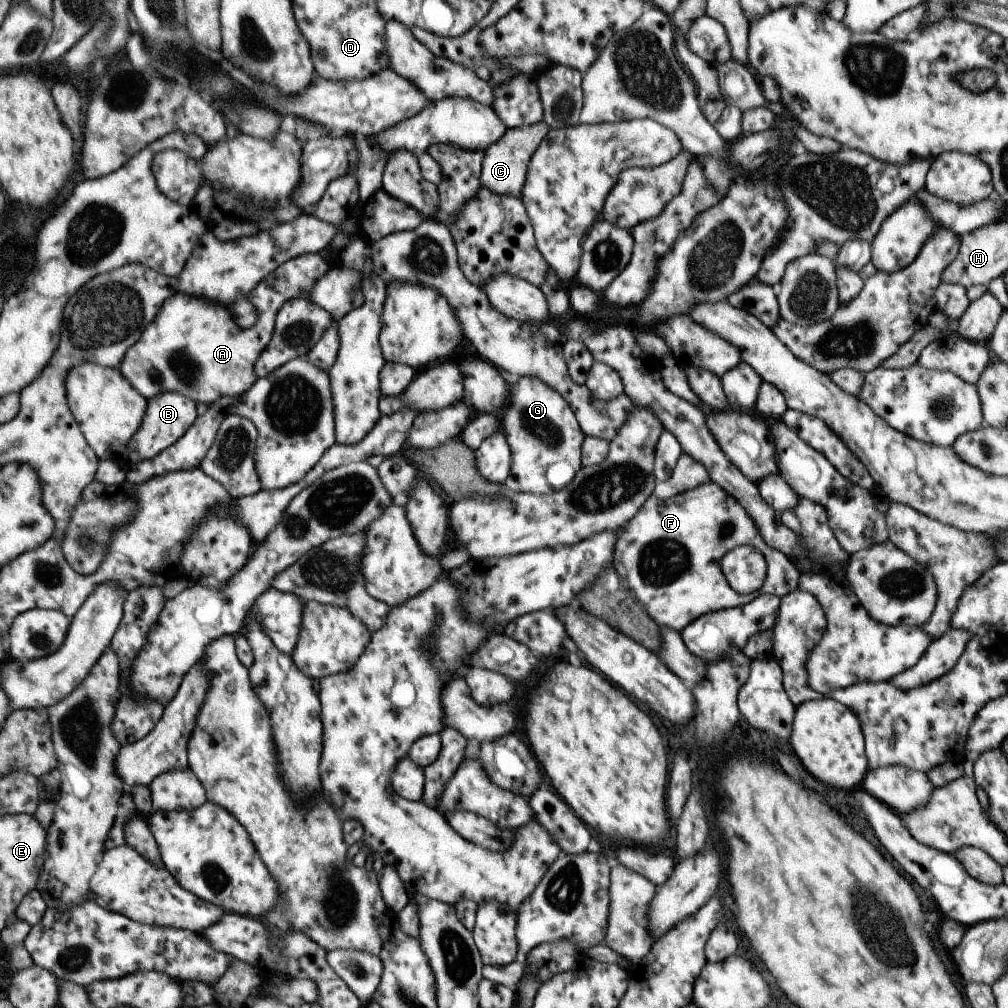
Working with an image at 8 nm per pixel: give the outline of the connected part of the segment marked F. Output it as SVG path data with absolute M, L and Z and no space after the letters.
M712 481L667 499L657 499L652 495L648 497L635 516L617 530L611 566L617 578L626 585L628 592L631 592L635 603L655 624L680 633L685 626L706 613L741 607L756 598L756 594L736 594L720 572L719 560L729 550L742 545L755 548L764 557L766 574L759 593L781 598L798 587L800 573L793 562L779 550L770 548L762 540L744 507Z

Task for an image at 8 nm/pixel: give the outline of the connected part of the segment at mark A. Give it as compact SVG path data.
M305 253L275 268L247 294L247 302L255 308L257 316L255 324L247 329L238 329L224 307L175 292L162 303L151 323L126 351L117 368L120 376L145 400L158 393L172 391L189 398L195 404L204 403L209 406L211 403L216 404L220 397L238 396L246 392L256 380L253 366L269 343L277 310L293 298L308 298L315 280L324 274L328 266L329 261L319 253Z

